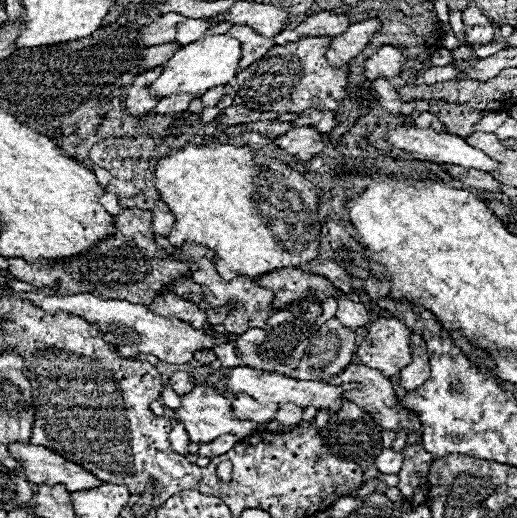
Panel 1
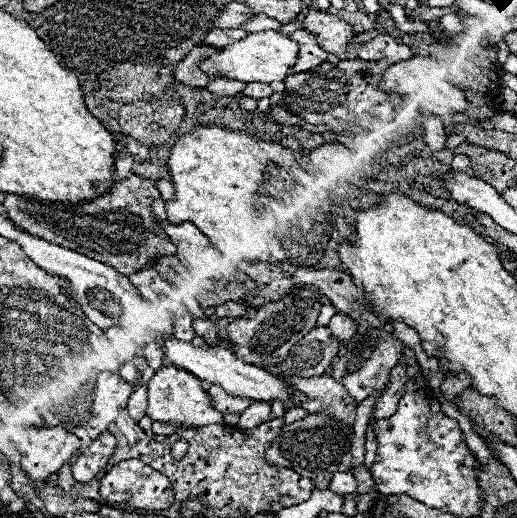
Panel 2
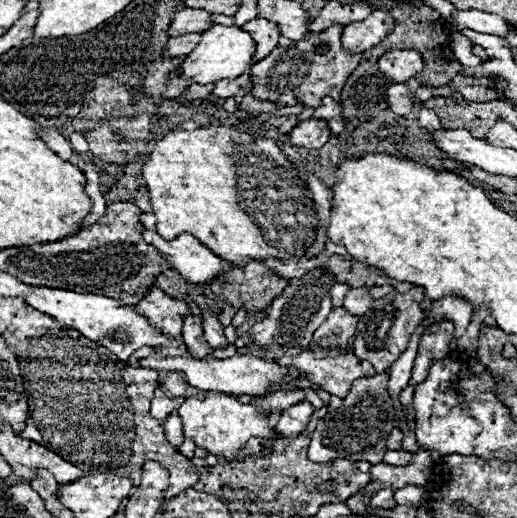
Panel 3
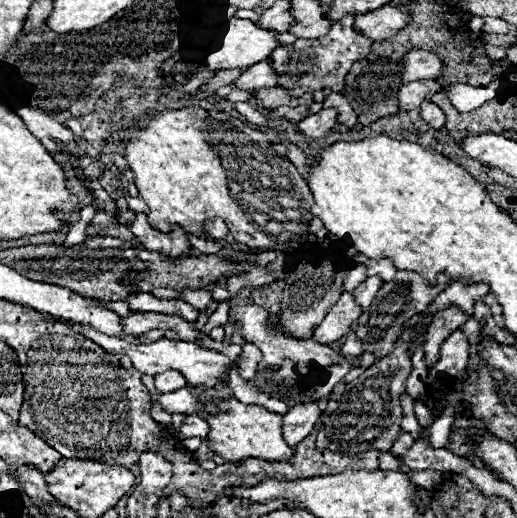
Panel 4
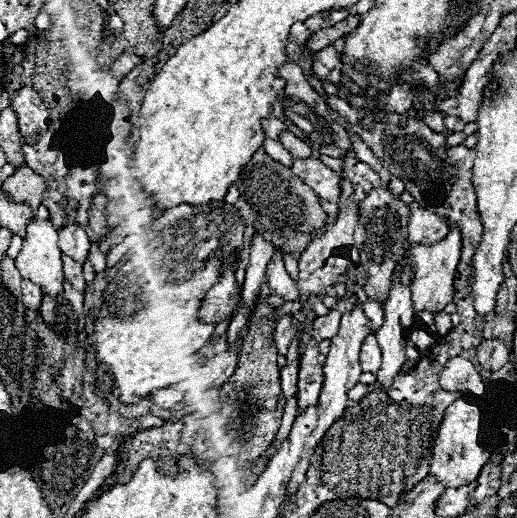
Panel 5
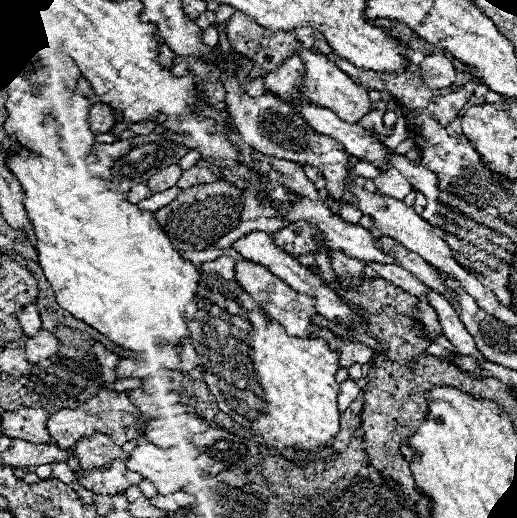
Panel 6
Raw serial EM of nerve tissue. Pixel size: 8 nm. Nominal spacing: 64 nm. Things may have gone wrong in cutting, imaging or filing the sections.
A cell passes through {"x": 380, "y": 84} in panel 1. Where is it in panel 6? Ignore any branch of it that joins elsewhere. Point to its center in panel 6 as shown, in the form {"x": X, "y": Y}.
{"x": 43, "y": 345}

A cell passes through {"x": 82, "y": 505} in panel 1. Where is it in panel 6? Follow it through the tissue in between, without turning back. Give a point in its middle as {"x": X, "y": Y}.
{"x": 514, "y": 146}

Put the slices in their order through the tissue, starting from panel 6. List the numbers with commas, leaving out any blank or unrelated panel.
6, 5, 4, 3, 2, 1

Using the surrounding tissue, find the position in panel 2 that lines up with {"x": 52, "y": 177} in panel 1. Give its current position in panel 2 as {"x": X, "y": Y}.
{"x": 75, "y": 131}

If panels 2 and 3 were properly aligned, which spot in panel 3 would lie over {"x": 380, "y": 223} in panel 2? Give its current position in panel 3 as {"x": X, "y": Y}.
{"x": 364, "y": 198}

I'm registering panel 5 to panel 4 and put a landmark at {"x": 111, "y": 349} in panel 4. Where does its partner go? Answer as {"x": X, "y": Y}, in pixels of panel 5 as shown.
{"x": 335, "y": 408}

